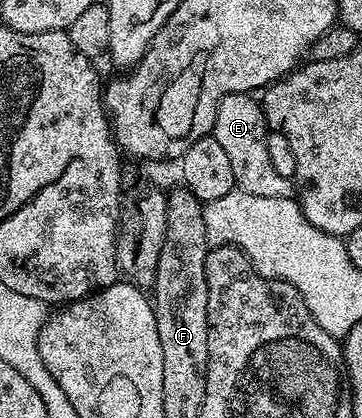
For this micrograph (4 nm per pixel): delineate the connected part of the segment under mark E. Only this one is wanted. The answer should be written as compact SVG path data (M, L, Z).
M253 93L229 94L220 100L212 137L228 156L232 164L232 176L237 189L252 196L272 196L273 198L294 198L296 182L293 177L285 178L274 167L270 150L266 147L266 114L262 111L261 101Z

